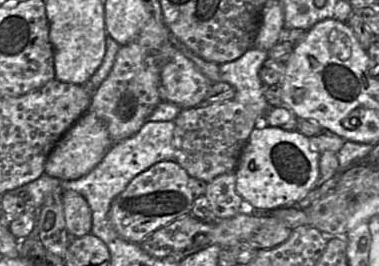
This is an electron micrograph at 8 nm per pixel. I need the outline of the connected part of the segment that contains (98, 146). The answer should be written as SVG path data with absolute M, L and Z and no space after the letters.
M92 111L85 112L60 138L50 152L44 173L61 180L75 180L92 171L113 145L106 125Z

